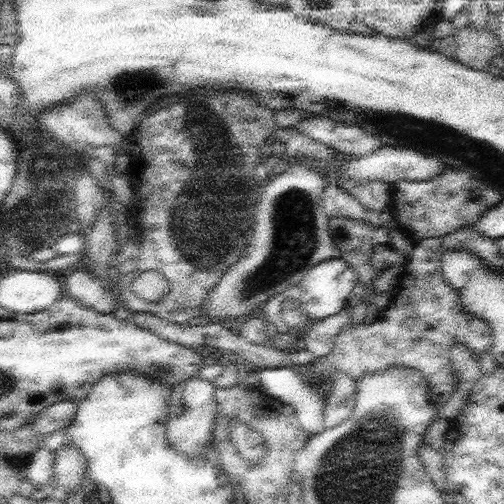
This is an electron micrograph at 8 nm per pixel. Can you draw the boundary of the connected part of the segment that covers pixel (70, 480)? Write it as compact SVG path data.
M66 443L55 450L55 462L53 464L53 484L57 490L55 496L58 500L65 500L69 492L73 490L87 477L88 461L84 453L74 443Z

